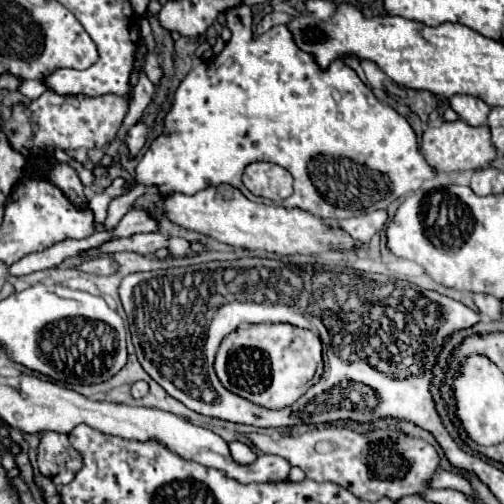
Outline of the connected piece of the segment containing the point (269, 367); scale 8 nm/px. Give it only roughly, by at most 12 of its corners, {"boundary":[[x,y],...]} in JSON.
{"boundary":[[257,323],[221,341],[221,385],[265,409],[322,371],[319,335]]}

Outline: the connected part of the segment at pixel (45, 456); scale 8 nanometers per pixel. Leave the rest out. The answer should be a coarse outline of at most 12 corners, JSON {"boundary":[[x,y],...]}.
{"boundary":[[45,431],[39,471],[55,485],[73,481],[83,461],[67,435]]}

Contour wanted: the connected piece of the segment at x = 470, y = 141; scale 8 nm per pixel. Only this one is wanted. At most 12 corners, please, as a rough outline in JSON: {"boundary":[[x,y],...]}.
{"boundary":[[461,119],[429,127],[421,153],[437,173],[495,159],[489,127]]}

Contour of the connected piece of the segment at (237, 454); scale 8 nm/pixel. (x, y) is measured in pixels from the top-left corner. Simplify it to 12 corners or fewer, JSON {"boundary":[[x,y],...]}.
{"boundary":[[229,443],[233,459],[241,465],[255,461],[249,445]]}

